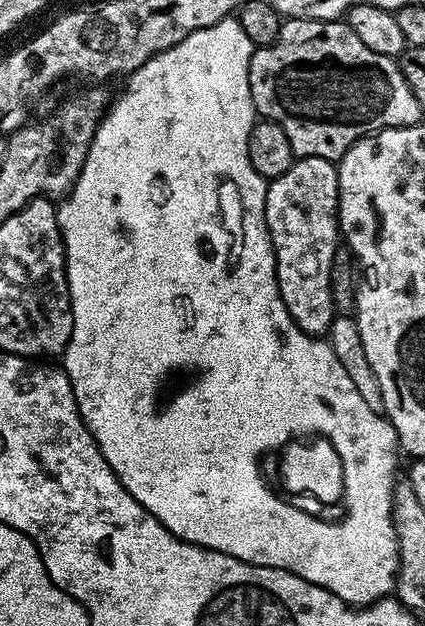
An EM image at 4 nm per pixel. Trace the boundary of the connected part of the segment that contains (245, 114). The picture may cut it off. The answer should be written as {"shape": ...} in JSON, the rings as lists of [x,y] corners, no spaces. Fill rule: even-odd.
{"shape":[[[227,17],[221,19],[216,25],[208,25],[204,29],[194,31],[188,37],[184,37],[184,41],[180,41],[172,49],[168,49],[164,53],[160,53],[156,57],[152,57],[142,67],[137,67],[131,71],[128,78],[125,80],[126,92],[119,97],[118,100],[109,104],[108,110],[102,116],[102,120],[98,123],[96,133],[90,142],[90,148],[86,154],[84,165],[78,174],[78,180],[75,181],[74,187],[69,195],[65,196],[57,204],[58,209],[58,224],[62,230],[62,244],[66,247],[66,288],[70,294],[70,304],[72,305],[72,337],[68,341],[64,352],[64,370],[70,379],[72,385],[72,393],[76,397],[76,405],[78,412],[82,418],[82,424],[92,433],[92,437],[96,441],[96,445],[100,449],[100,453],[108,461],[108,465],[114,470],[115,477],[122,482],[123,489],[132,496],[134,500],[146,511],[152,513],[152,517],[156,517],[156,521],[160,521],[160,525],[164,525],[168,530],[172,531],[178,539],[183,539],[189,543],[196,544],[197,547],[206,547],[210,551],[219,551],[220,553],[228,553],[232,557],[236,557],[240,561],[248,561],[252,565],[260,565],[261,567],[275,567],[276,569],[284,569],[296,573],[300,577],[304,577],[304,581],[308,581],[312,585],[320,585],[324,589],[328,589],[336,597],[340,597],[343,601],[353,605],[355,608],[361,609],[371,603],[377,603],[379,599],[385,599],[395,590],[396,580],[398,577],[398,537],[394,528],[394,493],[396,490],[396,482],[394,483],[394,470],[398,467],[399,452],[396,448],[399,446],[398,434],[396,429],[391,425],[385,414],[377,415],[368,409],[367,402],[360,397],[359,390],[356,389],[354,382],[348,377],[347,370],[344,369],[336,353],[330,347],[329,342],[325,338],[315,337],[304,333],[296,325],[296,321],[292,321],[292,317],[288,313],[288,309],[284,305],[284,301],[280,297],[280,289],[278,288],[278,278],[276,277],[276,261],[274,260],[274,246],[270,240],[270,234],[266,228],[266,188],[267,180],[260,177],[260,173],[256,173],[256,169],[252,169],[252,161],[248,161],[248,137],[252,133],[256,122],[256,112],[254,110],[254,102],[252,101],[252,93],[250,92],[250,59],[253,57],[256,48],[252,41],[248,41],[248,33],[244,33],[244,29],[240,29],[237,18]],[[188,365],[189,367],[197,367],[201,370],[201,378],[189,390],[180,393],[170,402],[170,408],[164,410],[152,409],[152,400],[155,398],[155,392],[160,382],[160,377],[163,376],[168,369],[173,367],[181,367]],[[318,436],[326,439],[336,449],[338,456],[346,455],[346,465],[342,468],[342,475],[350,475],[350,505],[344,509],[344,514],[338,522],[330,522],[328,520],[314,519],[308,513],[301,512],[300,509],[294,508],[287,502],[281,494],[266,495],[266,491],[262,491],[262,487],[258,487],[258,479],[254,479],[254,459],[262,457],[262,447],[274,447],[274,443],[279,443],[282,446],[282,439],[292,439],[292,437],[314,437]]]}

